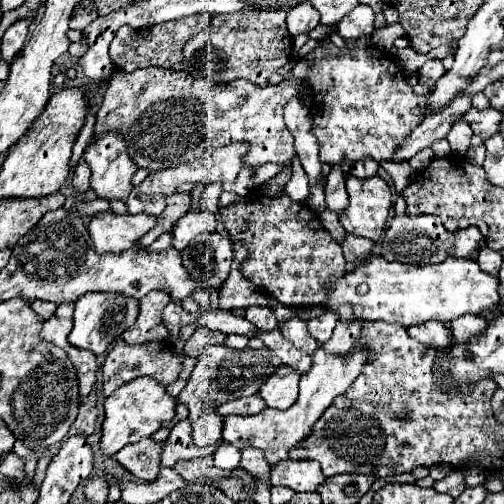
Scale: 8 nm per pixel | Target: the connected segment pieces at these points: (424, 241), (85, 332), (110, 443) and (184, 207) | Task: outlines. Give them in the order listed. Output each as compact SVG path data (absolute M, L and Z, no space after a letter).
M401 214L393 216L391 226L385 230L383 238L383 248L381 256L385 260L395 260L395 262L405 262L405 264L439 264L447 256L457 256L457 258L473 258L481 248L485 246L485 236L477 226L469 226L457 232L449 232L441 218L435 214Z
M85 294L75 302L73 314L73 330L69 334L69 342L77 348L91 350L101 356L105 350L115 344L121 334L131 328L139 314L139 302L135 298L125 298L123 294Z
M149 376L135 378L133 382L121 386L105 400L105 422L101 436L103 454L115 454L127 444L135 444L141 438L149 438L161 428L161 422L169 422L175 416L175 398Z
M185 192L185 194L173 194L171 198L167 198L165 210L157 216L157 226L155 226L153 230L149 230L149 232L139 240L139 246L145 248L145 246L149 246L155 238L159 238L163 232L167 232L167 230L189 210L189 204L191 204L189 192Z

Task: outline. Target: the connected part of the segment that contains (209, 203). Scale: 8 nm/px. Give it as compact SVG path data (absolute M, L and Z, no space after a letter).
M209 184L205 188L205 192L201 194L201 210L207 210L207 212L217 212L219 210L219 196L221 196L221 184Z

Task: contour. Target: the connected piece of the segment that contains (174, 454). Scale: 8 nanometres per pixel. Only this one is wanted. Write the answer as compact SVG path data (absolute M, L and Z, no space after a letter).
M181 420L179 424L173 426L171 436L167 438L167 444L163 446L163 454L161 454L161 464L163 466L173 466L177 460L187 460L187 458L199 458L199 456L207 456L213 454L217 450L217 446L221 446L225 442L221 439L216 445L207 446L207 448L199 448L195 446L192 440L192 427L187 420Z

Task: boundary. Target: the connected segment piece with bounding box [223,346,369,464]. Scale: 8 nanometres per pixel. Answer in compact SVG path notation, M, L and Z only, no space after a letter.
M319 346L313 352L311 360L313 360L311 368L305 374L301 374L299 398L291 408L287 410L265 408L263 412L255 416L245 416L245 418L227 416L223 422L223 440L227 440L237 448L247 448L247 446L261 448L269 464L285 460L289 456L289 450L297 446L305 438L305 434L309 434L311 426L329 408L333 398L337 398L339 394L345 394L345 390L353 384L357 374L361 374L365 362L369 362L369 350L365 350L363 346L357 346L353 352L347 352L347 354L327 354Z

